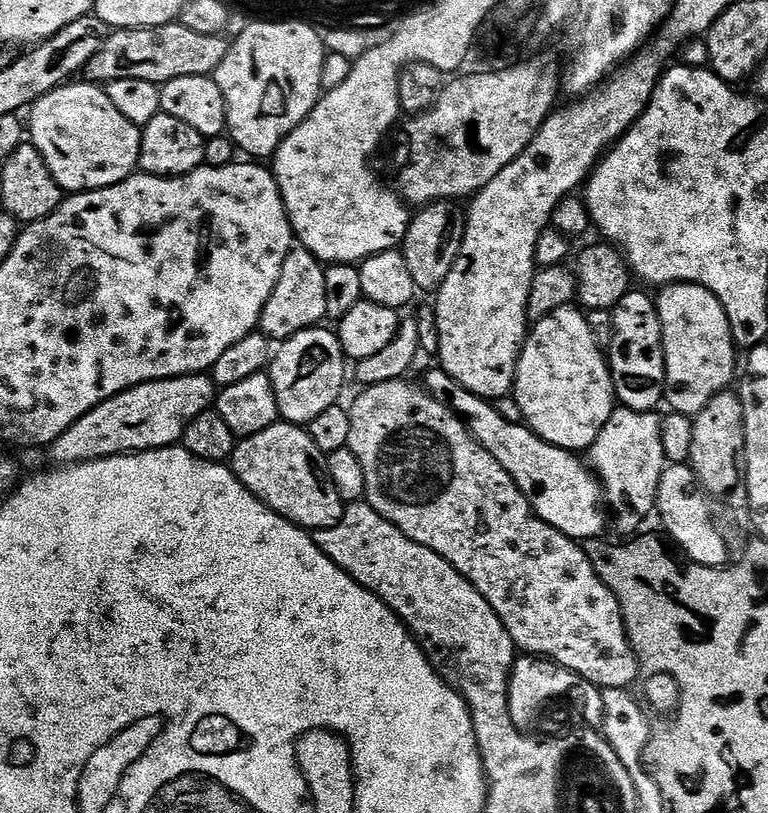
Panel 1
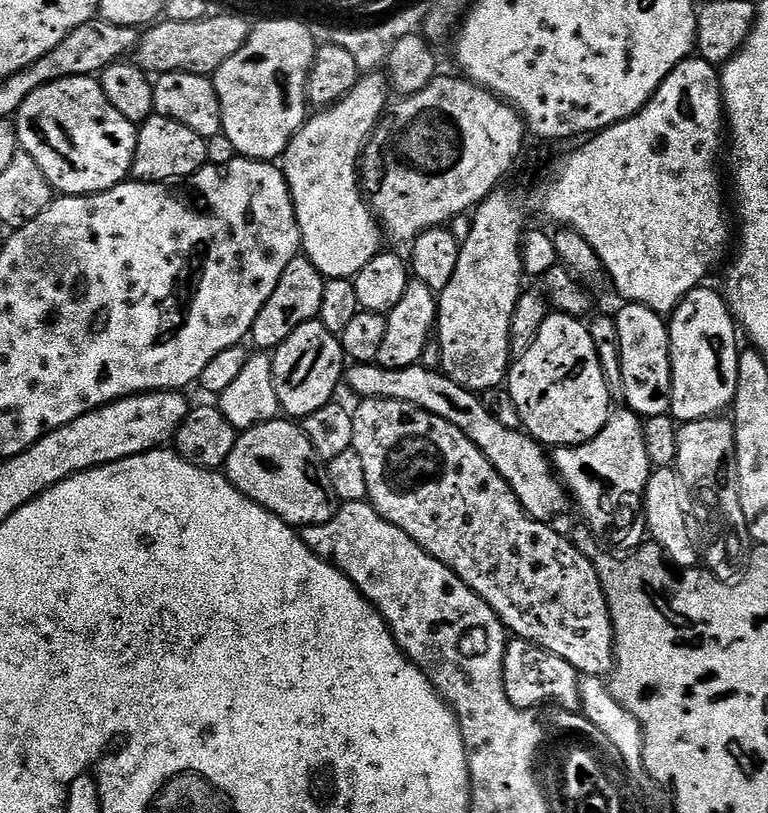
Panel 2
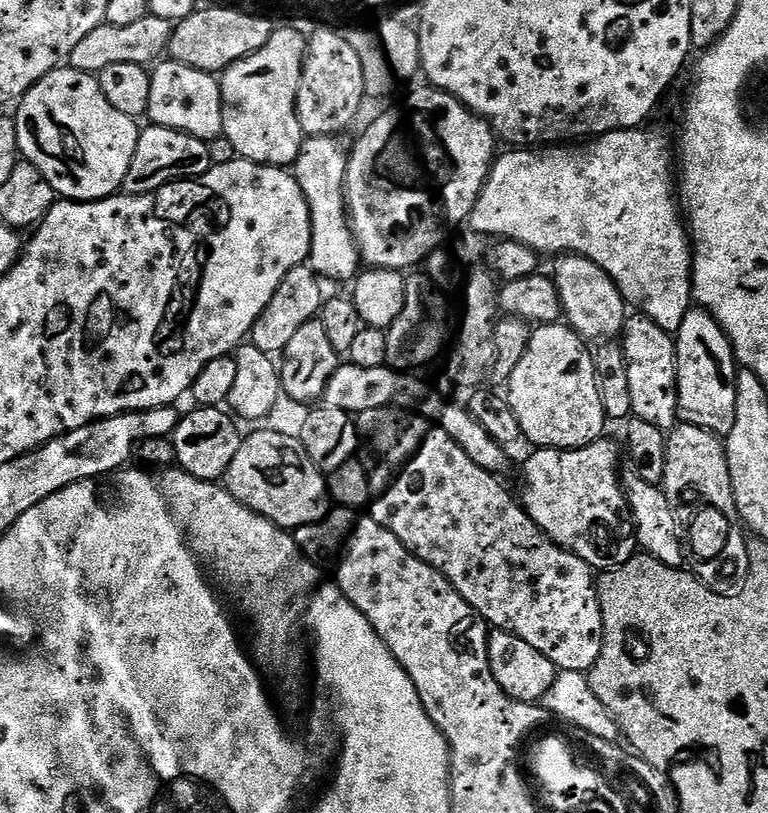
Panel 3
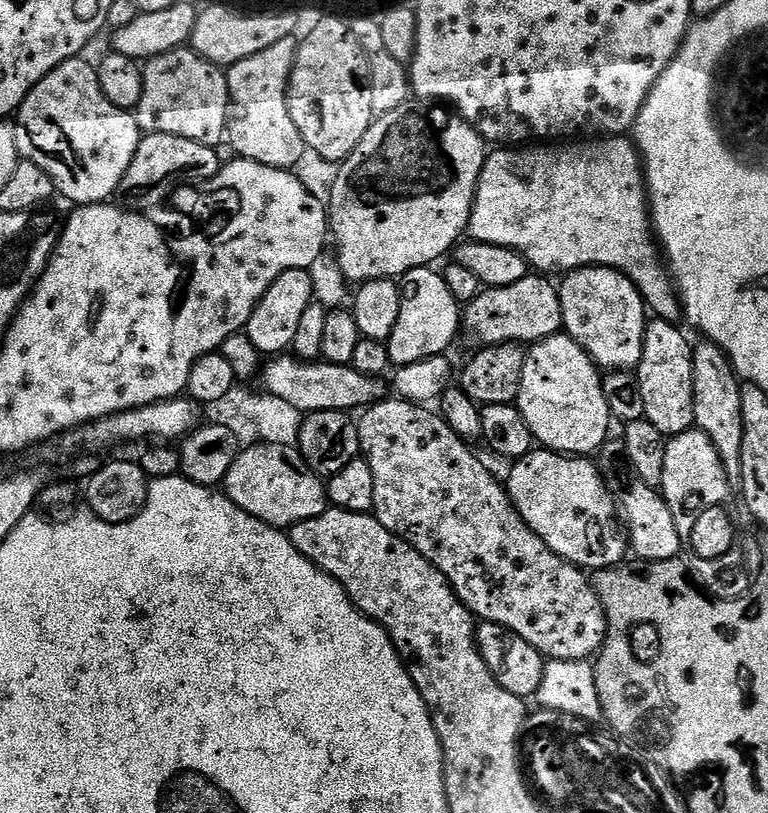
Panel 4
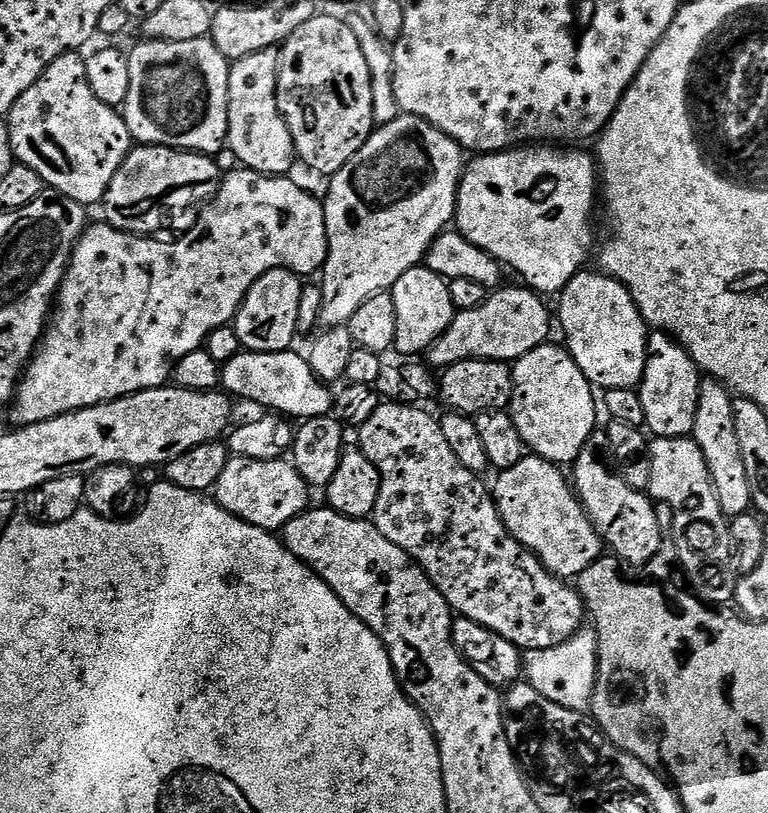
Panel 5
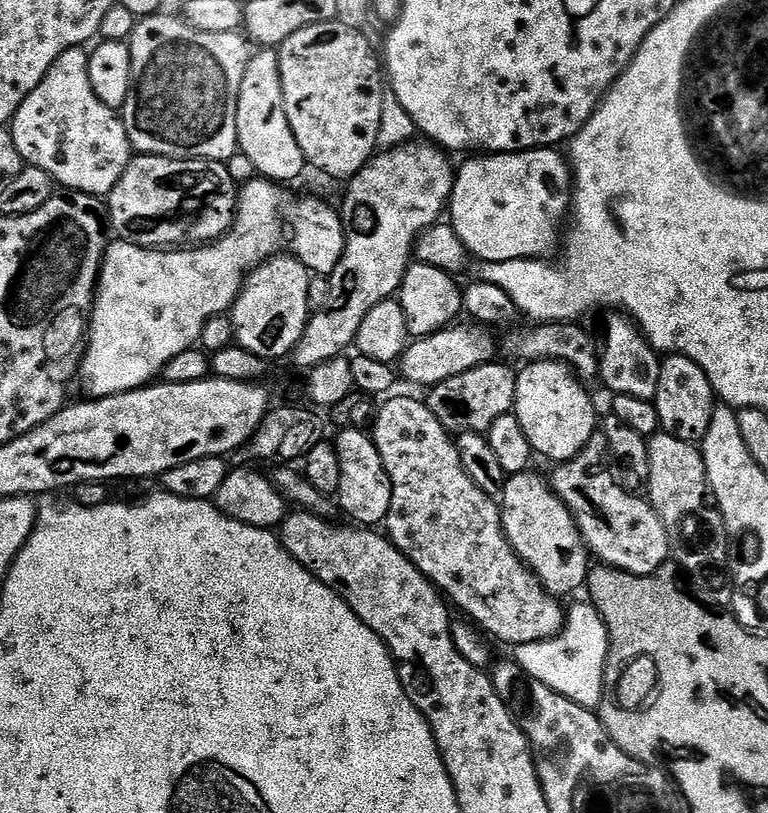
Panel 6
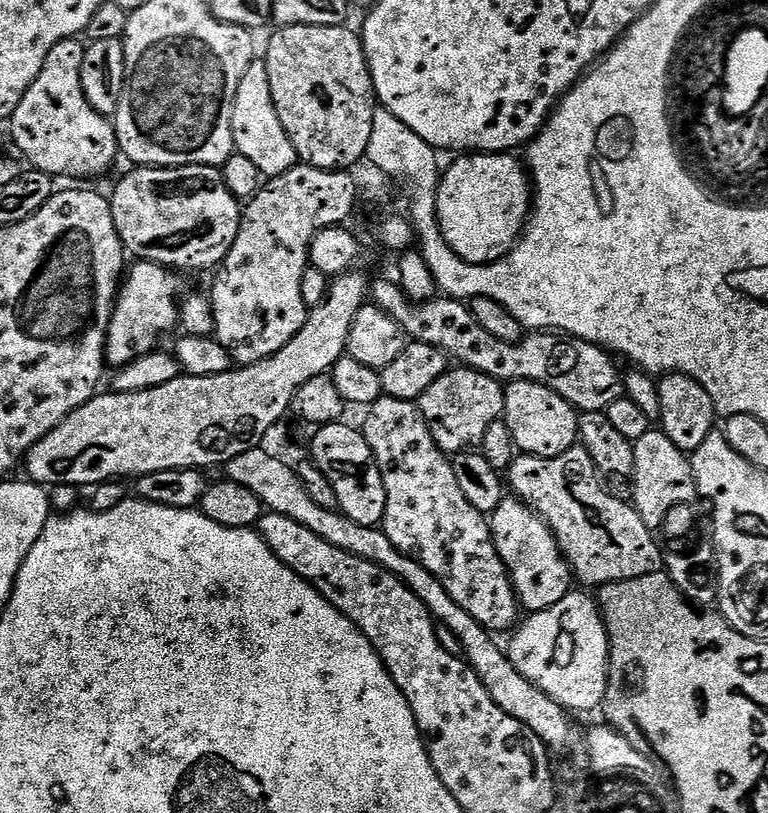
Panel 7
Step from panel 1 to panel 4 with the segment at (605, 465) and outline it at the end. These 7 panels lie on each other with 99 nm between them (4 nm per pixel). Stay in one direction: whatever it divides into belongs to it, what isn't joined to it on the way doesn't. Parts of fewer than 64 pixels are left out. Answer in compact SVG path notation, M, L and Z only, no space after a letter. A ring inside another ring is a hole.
M532 450L511 465L513 468L509 470L508 480L506 479L507 494L528 529L538 534L538 538L542 538L542 542L546 542L546 546L550 546L554 554L558 554L569 564L575 564L581 570L610 568L619 565L626 556L626 540L618 523L616 502L604 484L599 467L590 461L588 458L569 456L551 450Z

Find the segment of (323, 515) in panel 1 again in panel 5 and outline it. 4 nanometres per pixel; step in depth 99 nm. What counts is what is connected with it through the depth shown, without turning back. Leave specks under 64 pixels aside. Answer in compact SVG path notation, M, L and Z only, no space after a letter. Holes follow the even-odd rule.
M232 456L222 478L218 478L214 489L214 499L230 514L258 526L262 530L276 534L283 530L294 518L308 511L310 485L302 478L295 464L279 458L270 461L258 461L254 458Z

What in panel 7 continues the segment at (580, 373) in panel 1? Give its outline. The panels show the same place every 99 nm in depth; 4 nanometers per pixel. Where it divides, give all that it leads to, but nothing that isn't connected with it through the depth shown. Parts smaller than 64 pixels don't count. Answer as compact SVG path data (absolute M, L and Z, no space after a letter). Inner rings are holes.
M513 380L504 389L503 421L508 424L515 447L525 456L541 456L549 460L577 447L580 416L566 398L545 384L529 380Z

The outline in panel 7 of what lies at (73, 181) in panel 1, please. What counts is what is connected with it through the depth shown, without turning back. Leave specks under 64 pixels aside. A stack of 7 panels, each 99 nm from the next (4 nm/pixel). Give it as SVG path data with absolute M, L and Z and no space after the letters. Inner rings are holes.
M80 38L58 42L58 46L46 54L38 78L10 117L12 140L17 150L32 163L29 165L35 171L47 172L53 178L104 172L115 162L116 156L118 160L121 155L115 123L98 114L82 90L85 47L85 41Z

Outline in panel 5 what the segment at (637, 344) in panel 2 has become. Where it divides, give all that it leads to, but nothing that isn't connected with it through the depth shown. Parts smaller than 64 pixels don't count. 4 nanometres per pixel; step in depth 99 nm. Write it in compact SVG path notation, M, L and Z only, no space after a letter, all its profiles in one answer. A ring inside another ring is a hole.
M653 331L648 337L648 361L638 389L642 410L646 410L647 431L656 438L691 437L698 414L701 383L702 373L686 349L667 332Z

